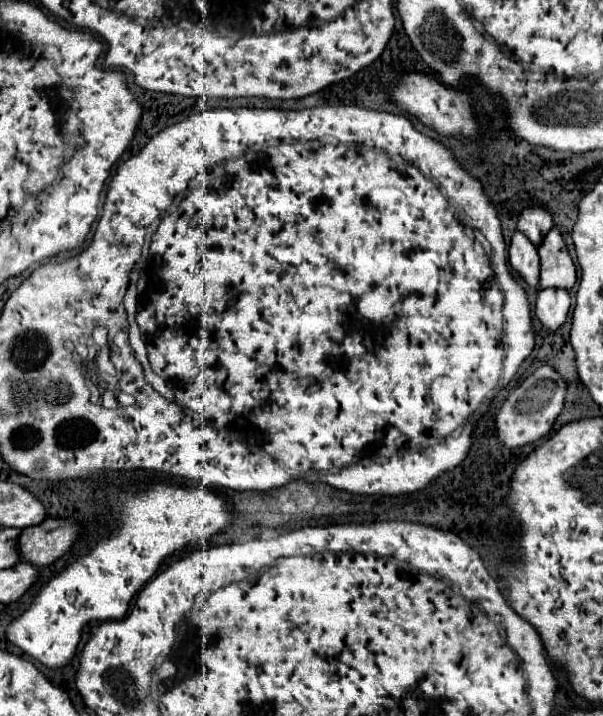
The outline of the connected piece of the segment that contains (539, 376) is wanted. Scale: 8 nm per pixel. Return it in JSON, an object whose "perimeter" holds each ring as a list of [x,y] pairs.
{"perimeter":[[[540,366],[508,396],[502,410],[498,412],[498,416],[496,416],[498,438],[508,448],[518,448],[518,446],[540,440],[542,436],[546,436],[550,432],[556,416],[562,412],[564,398],[566,398],[566,382],[564,382],[562,374],[552,366]]]}

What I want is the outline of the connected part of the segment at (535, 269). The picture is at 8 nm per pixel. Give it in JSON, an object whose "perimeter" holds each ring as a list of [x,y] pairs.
{"perimeter":[[[516,230],[512,236],[508,260],[510,260],[510,266],[524,278],[526,284],[538,286],[540,256],[536,252],[536,246],[520,230]]]}

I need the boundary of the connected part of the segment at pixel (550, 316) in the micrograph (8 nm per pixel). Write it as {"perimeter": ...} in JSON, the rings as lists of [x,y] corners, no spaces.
{"perimeter":[[[564,288],[538,290],[534,312],[546,328],[550,328],[550,330],[560,328],[568,316],[568,310],[570,310],[568,290],[564,290]]]}

